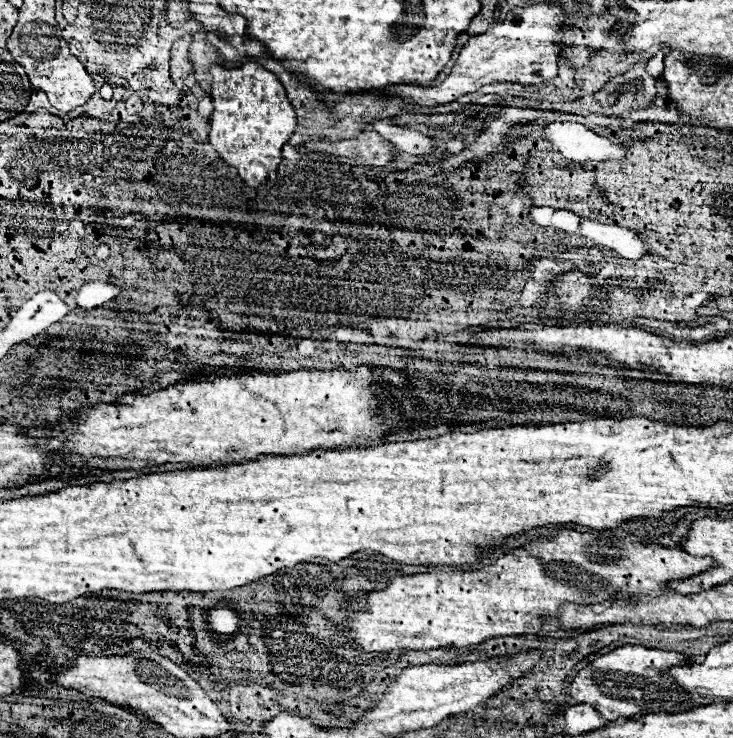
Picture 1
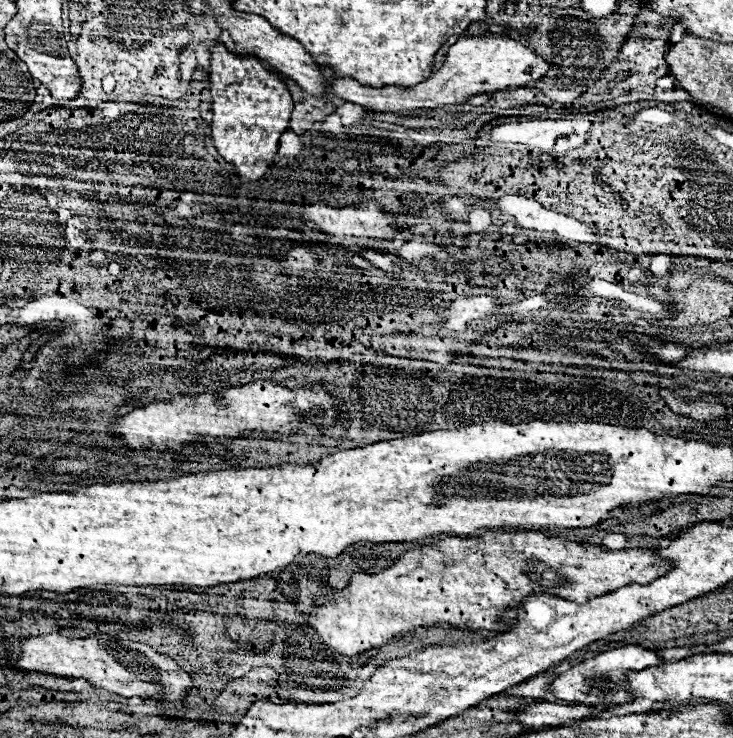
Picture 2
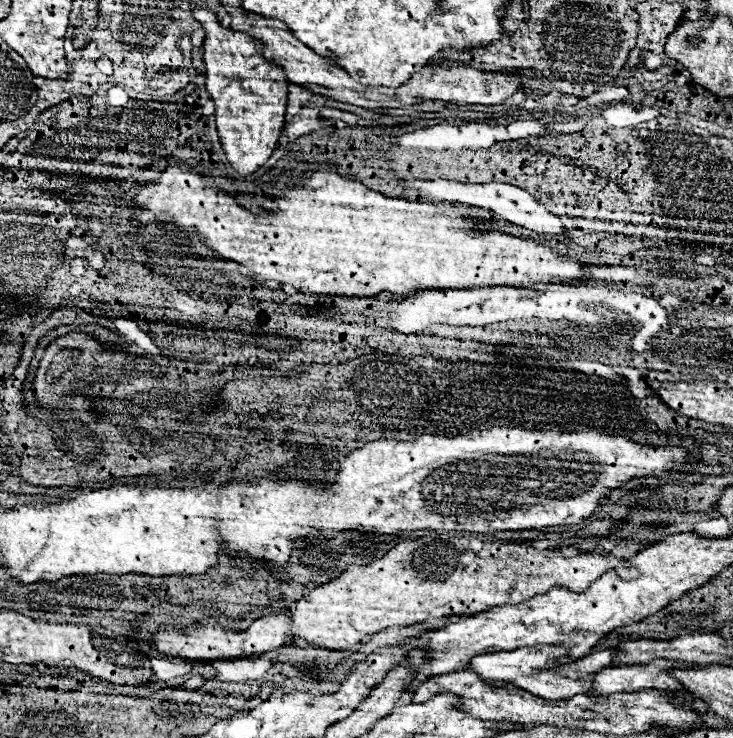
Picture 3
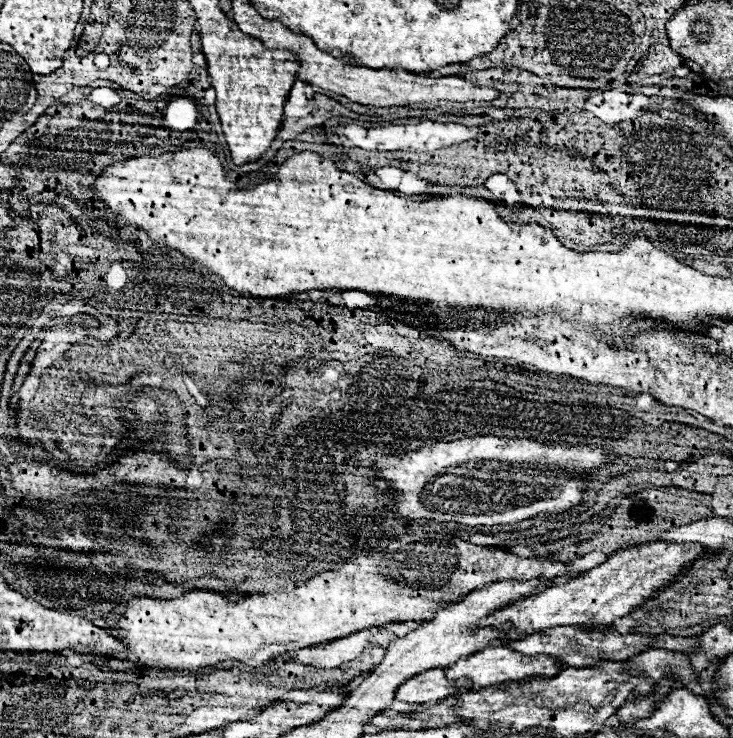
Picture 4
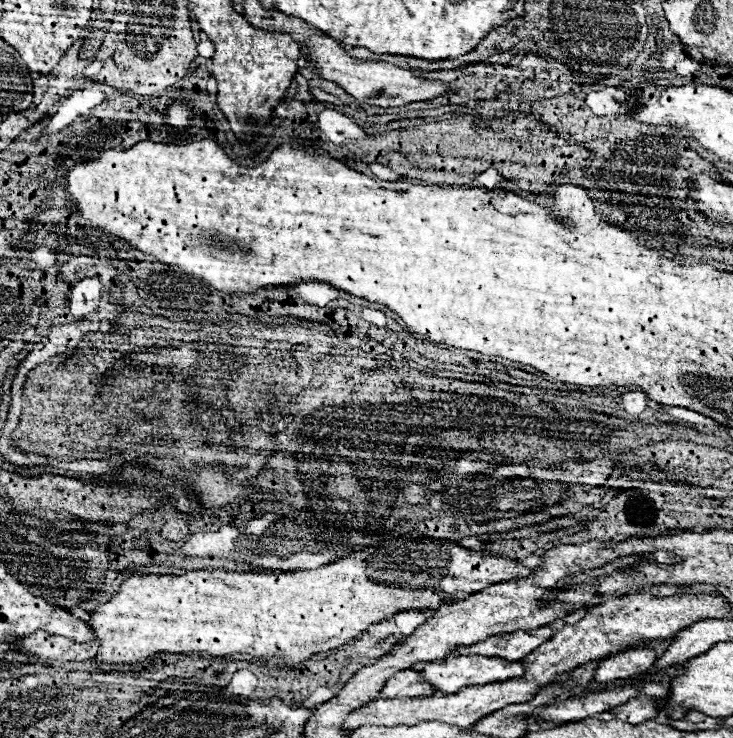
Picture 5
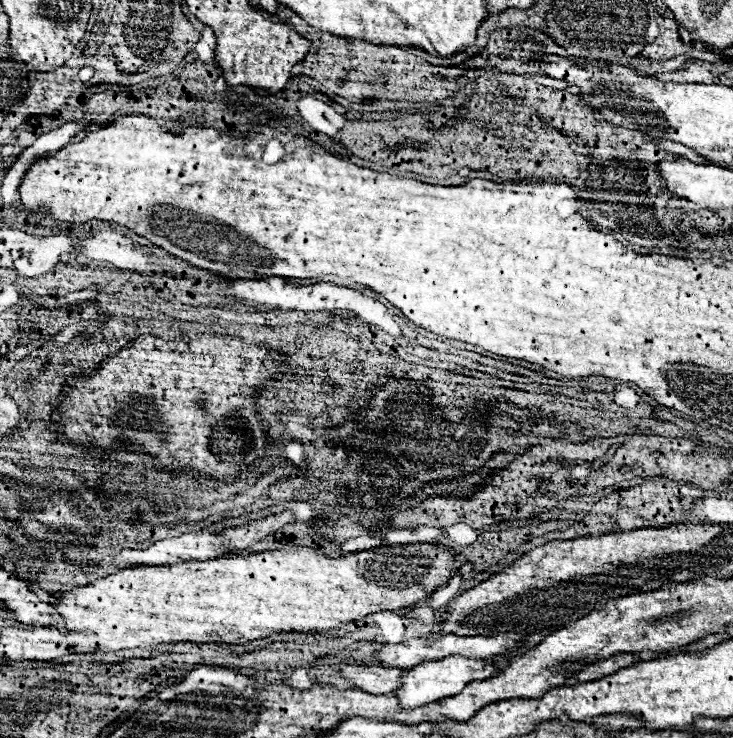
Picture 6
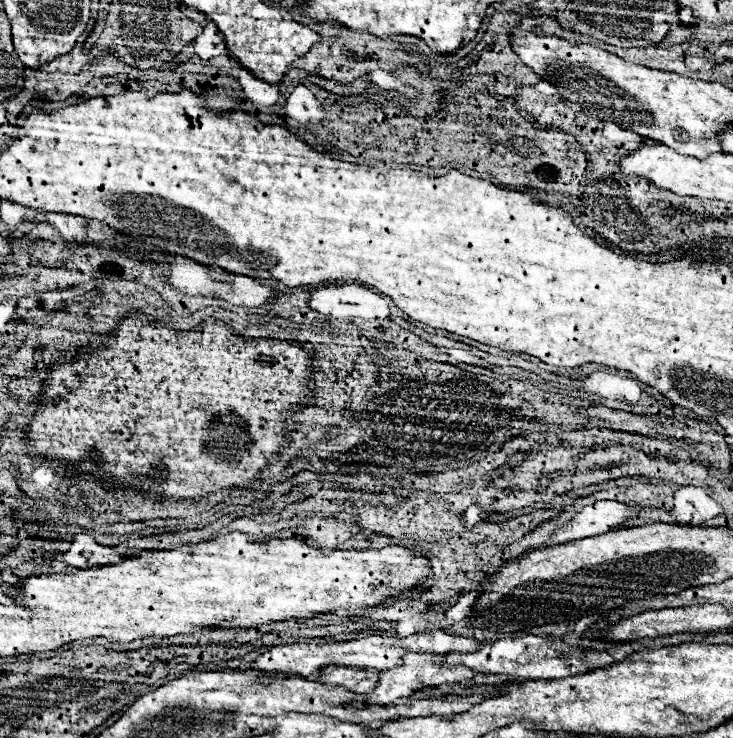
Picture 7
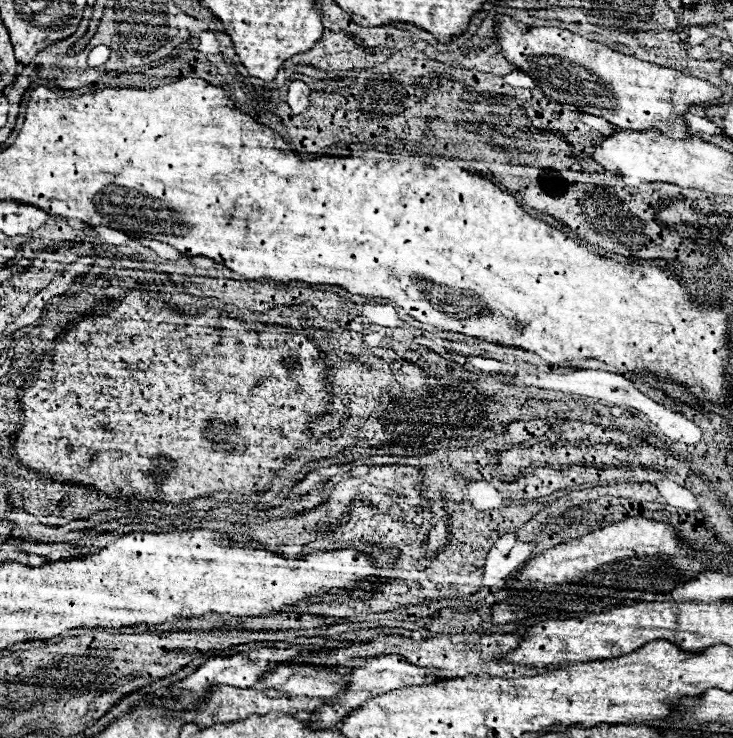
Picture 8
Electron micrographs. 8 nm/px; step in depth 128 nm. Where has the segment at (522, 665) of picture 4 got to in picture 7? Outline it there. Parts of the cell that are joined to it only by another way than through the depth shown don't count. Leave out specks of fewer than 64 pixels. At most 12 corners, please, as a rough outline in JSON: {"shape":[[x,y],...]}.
{"shape":[[406,654],[380,674],[366,706],[468,682],[476,670],[440,654]]}

